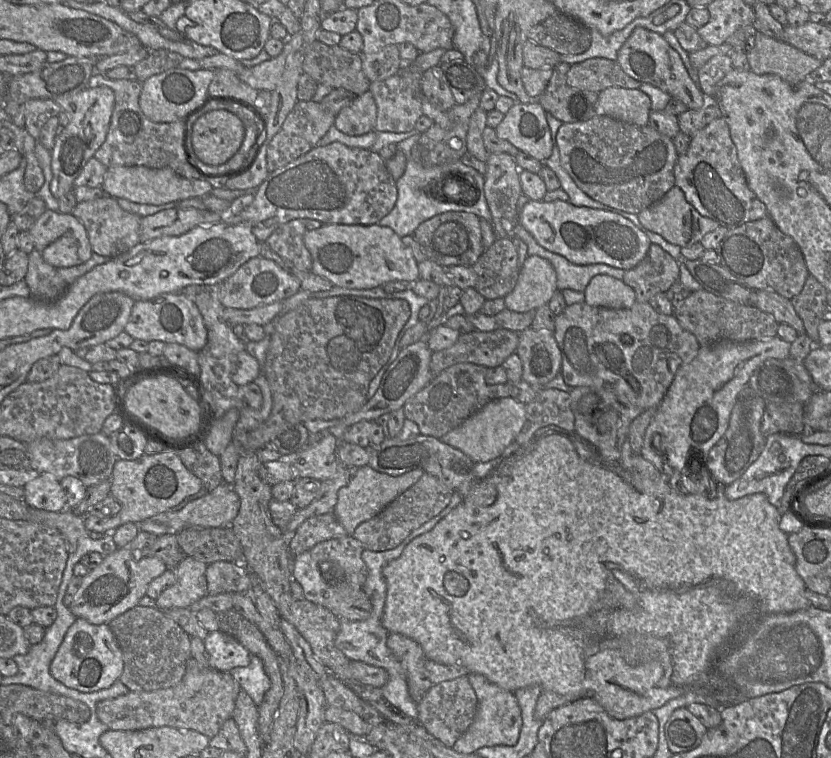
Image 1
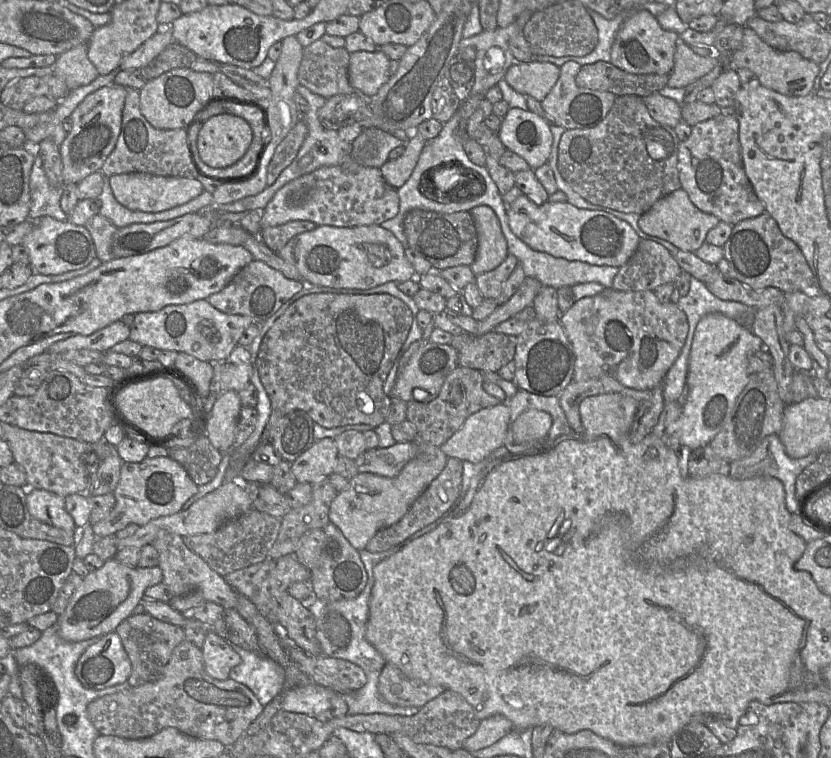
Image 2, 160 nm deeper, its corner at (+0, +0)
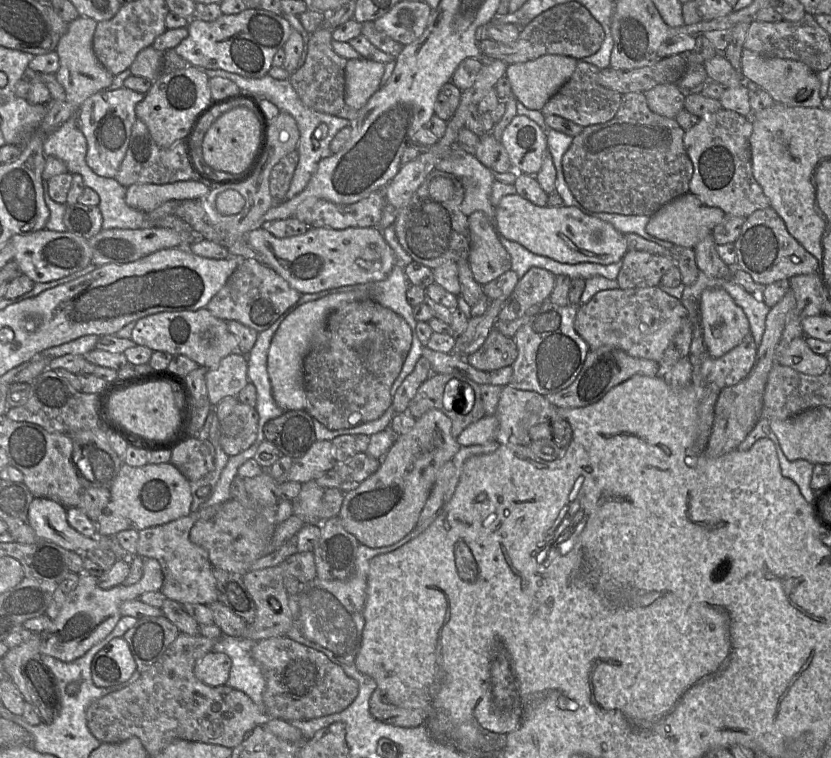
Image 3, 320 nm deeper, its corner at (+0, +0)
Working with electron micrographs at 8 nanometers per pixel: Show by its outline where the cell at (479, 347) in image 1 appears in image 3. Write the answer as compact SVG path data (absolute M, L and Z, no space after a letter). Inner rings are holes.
M493 328L483 345L465 359L476 369L491 372L512 366L517 357L518 347L514 338L507 337Z

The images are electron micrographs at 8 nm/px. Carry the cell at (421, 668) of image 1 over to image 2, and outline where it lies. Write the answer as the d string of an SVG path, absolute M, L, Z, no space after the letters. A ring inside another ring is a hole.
M385 663L378 679L380 696L388 703L402 707L423 707L446 690L443 686L428 685L406 677L390 663Z

